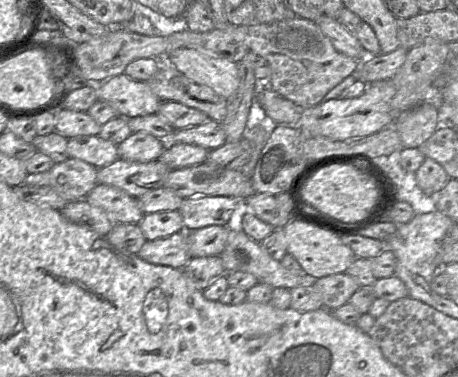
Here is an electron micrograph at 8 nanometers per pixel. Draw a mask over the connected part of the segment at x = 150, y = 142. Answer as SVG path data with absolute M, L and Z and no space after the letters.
M146 132L132 133L118 148L119 159L146 163L161 157L166 143Z

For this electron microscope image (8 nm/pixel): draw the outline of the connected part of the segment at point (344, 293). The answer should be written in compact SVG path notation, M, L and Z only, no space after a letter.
M346 273L334 274L316 279L314 286L323 300L323 308L333 311L346 304L350 297L361 287Z

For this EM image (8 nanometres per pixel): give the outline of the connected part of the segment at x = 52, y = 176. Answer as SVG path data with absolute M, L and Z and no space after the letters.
M68 158L55 163L48 171L49 185L66 200L85 199L88 193L98 184L98 169L80 159Z

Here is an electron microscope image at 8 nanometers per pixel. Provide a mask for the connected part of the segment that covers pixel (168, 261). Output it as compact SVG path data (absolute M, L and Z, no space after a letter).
M183 230L170 236L147 240L137 255L151 264L182 269L192 258L188 232Z

